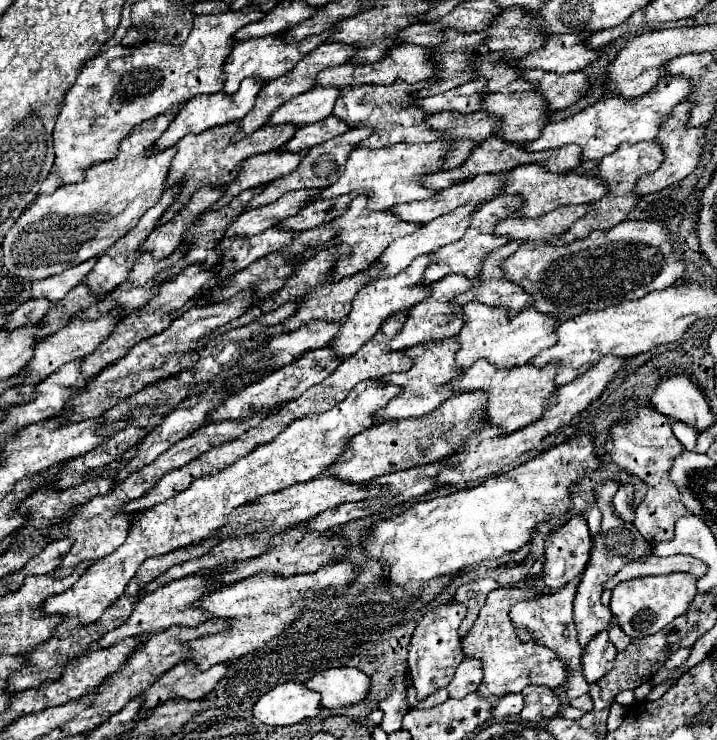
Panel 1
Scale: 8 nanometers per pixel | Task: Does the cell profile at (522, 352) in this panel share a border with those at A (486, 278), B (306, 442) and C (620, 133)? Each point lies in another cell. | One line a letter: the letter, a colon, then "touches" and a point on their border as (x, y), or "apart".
A: touches (488, 305)
B: apart
C: apart

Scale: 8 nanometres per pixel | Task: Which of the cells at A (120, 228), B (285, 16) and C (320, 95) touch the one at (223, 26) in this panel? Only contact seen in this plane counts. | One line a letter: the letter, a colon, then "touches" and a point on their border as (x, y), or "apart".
A: touches (118, 145)
B: touches (246, 25)
C: apart

